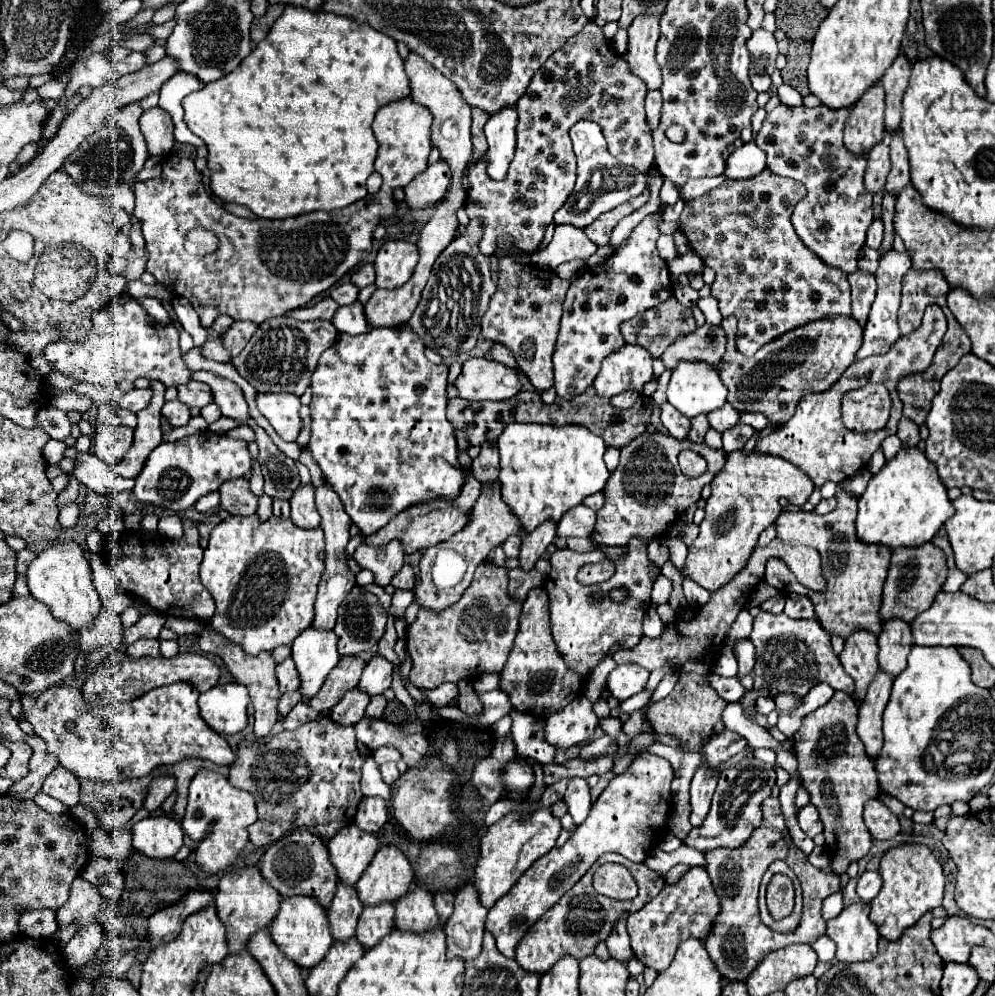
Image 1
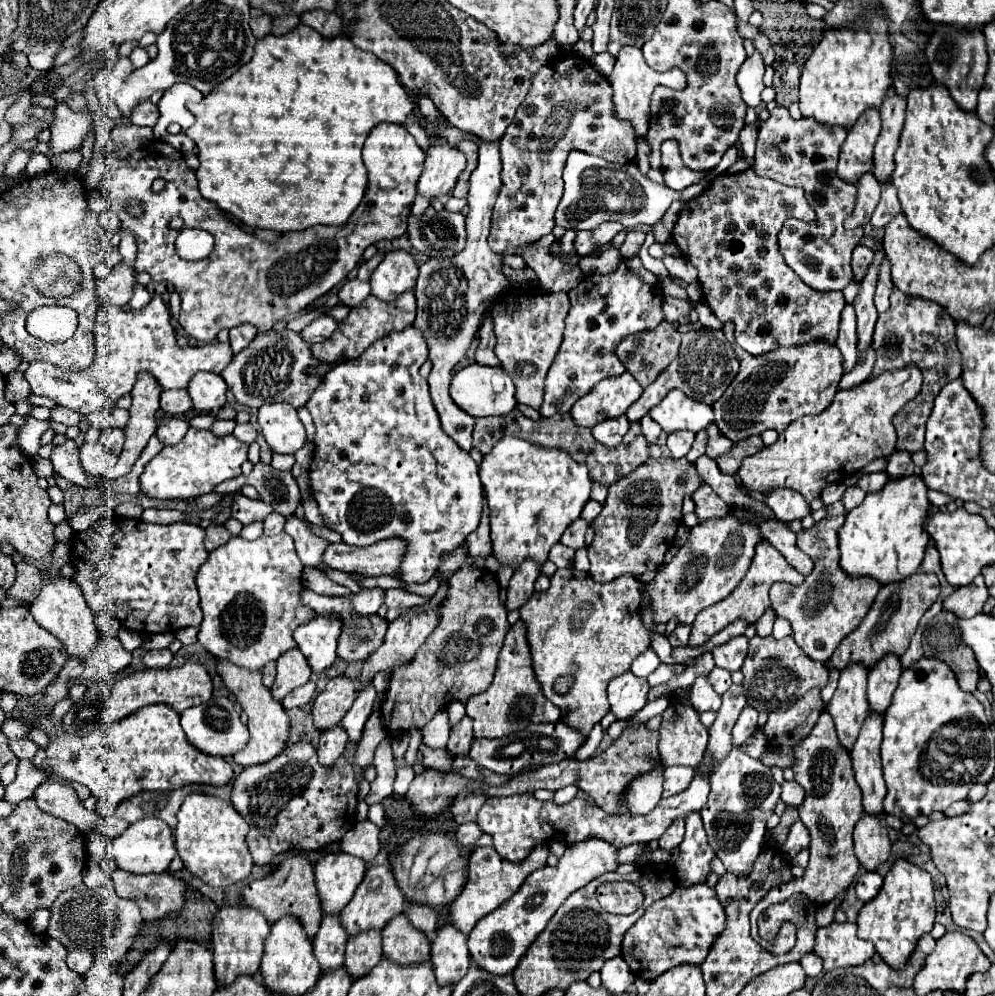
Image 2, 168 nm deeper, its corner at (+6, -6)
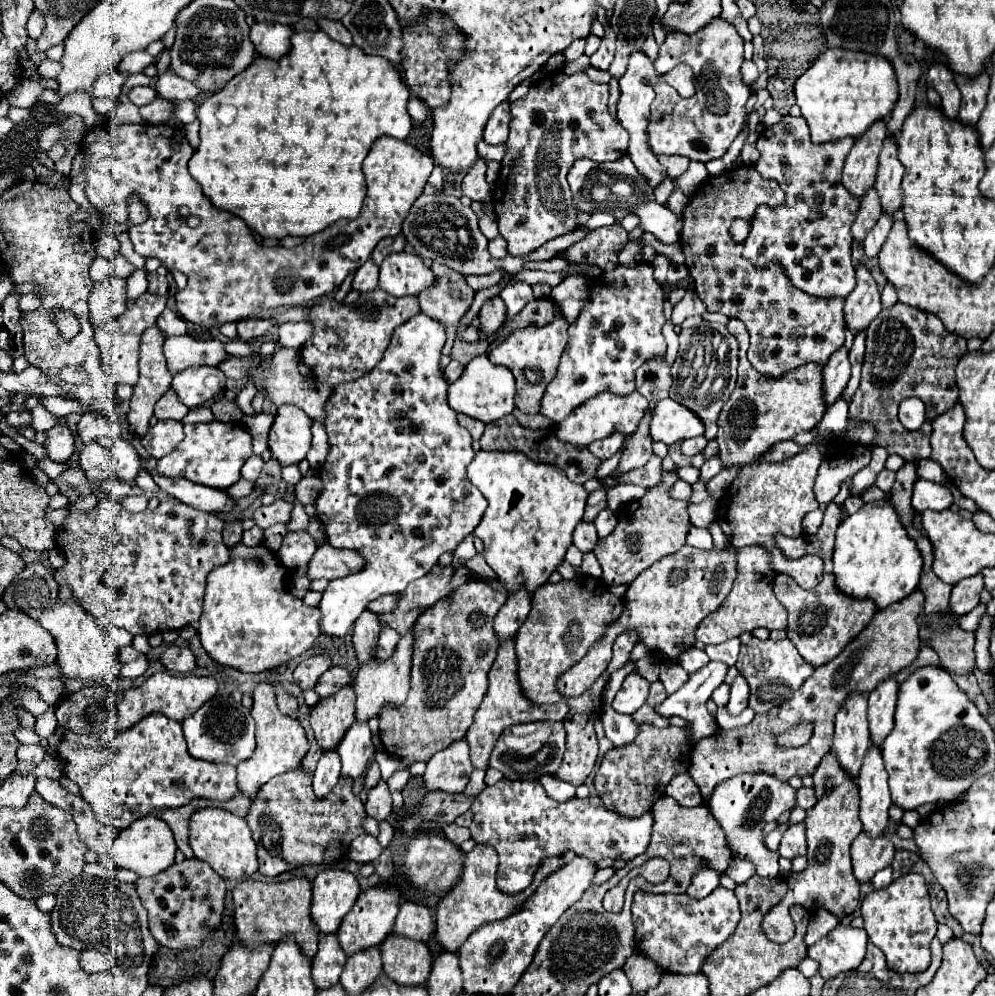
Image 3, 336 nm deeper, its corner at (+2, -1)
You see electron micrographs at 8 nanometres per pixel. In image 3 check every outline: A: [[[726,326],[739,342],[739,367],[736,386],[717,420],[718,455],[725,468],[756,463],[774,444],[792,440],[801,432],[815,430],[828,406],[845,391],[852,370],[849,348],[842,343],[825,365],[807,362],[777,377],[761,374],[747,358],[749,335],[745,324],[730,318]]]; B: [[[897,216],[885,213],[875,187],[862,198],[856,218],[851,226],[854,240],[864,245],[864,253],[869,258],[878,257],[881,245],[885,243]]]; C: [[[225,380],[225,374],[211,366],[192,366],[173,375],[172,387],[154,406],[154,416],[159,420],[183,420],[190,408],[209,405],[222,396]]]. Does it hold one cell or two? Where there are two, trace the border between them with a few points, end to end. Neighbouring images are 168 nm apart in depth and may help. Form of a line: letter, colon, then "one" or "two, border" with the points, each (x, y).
A: two, border (824, 365), (822, 369), (823, 392), (824, 400), (828, 405)
B: two, border (883, 210), (865, 235), (862, 243)
C: two, border (172, 387), (176, 395), (189, 408)

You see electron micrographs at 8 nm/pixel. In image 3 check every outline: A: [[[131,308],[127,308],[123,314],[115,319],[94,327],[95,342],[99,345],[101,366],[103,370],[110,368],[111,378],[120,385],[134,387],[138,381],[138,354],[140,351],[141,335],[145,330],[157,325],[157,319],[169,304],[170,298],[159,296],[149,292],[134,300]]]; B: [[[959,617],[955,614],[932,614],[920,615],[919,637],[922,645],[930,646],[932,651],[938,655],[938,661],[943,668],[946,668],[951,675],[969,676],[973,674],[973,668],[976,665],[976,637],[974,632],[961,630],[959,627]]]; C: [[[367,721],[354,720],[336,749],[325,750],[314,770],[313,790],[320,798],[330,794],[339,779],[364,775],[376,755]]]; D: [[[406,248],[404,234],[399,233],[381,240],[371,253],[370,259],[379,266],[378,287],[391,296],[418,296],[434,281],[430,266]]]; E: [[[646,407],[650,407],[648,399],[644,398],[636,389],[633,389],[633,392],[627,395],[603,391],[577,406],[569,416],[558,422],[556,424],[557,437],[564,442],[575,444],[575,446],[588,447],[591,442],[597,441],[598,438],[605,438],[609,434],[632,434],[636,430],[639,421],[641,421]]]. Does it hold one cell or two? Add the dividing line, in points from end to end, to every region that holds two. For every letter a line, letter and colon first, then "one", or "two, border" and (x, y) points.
A: one
B: one
C: two, border (336, 748), (336, 752), (340, 757), (340, 774), (342, 776)
D: two, border (405, 249), (391, 252), (379, 266)
E: one

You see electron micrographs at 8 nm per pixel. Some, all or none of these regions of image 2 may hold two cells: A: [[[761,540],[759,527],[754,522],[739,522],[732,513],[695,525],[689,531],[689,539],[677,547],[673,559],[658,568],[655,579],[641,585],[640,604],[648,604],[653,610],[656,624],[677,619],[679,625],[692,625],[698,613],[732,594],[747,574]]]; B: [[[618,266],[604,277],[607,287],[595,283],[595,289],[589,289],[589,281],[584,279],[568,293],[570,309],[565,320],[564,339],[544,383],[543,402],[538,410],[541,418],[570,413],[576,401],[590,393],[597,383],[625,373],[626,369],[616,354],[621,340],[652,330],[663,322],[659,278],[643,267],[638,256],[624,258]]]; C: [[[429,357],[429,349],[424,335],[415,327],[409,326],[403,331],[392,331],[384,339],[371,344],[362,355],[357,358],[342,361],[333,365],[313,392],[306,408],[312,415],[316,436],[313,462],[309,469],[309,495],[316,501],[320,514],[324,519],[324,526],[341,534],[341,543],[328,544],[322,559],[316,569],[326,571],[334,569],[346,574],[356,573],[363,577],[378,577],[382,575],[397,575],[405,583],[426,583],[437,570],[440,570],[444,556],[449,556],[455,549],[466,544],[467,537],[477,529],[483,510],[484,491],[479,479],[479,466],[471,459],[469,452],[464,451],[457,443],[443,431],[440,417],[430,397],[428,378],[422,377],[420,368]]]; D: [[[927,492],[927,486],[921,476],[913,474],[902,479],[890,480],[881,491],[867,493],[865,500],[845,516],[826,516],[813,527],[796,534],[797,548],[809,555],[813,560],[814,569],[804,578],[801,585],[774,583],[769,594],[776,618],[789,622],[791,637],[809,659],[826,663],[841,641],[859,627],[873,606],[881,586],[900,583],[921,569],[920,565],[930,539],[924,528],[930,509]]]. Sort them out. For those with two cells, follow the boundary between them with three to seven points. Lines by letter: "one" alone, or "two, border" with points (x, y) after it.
A: one
B: one
C: two, border (342, 542), (365, 546), (387, 538), (400, 538), (406, 546), (396, 568), (396, 574)
D: two, border (844, 516), (837, 532), (838, 565), (847, 574), (872, 578), (880, 586)

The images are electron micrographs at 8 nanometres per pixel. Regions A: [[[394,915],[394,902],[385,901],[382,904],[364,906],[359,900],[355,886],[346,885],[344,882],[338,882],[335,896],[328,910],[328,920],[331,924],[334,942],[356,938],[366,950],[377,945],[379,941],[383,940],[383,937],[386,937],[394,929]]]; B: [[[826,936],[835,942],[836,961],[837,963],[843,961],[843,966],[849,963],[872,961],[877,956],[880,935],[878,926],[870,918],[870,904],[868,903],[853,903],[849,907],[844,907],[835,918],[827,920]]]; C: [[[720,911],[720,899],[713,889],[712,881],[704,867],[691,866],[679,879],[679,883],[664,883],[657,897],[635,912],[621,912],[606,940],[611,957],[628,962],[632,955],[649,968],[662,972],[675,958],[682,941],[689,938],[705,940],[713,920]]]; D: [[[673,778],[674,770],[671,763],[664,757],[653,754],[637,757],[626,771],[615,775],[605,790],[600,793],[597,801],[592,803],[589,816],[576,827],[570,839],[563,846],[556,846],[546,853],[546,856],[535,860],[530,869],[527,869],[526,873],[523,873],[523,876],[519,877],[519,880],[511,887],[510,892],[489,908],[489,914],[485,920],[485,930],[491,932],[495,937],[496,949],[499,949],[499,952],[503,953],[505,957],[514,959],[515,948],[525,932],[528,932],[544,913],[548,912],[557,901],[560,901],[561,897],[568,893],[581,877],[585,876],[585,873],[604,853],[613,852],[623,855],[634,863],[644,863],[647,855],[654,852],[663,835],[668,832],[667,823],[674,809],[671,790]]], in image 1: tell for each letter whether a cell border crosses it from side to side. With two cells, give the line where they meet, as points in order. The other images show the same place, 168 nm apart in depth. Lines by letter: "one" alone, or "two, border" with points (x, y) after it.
A: two, border (364, 906), (355, 925), (354, 937)
B: one
C: two, border (631, 912), (626, 920), (626, 931), (633, 954)
D: one

